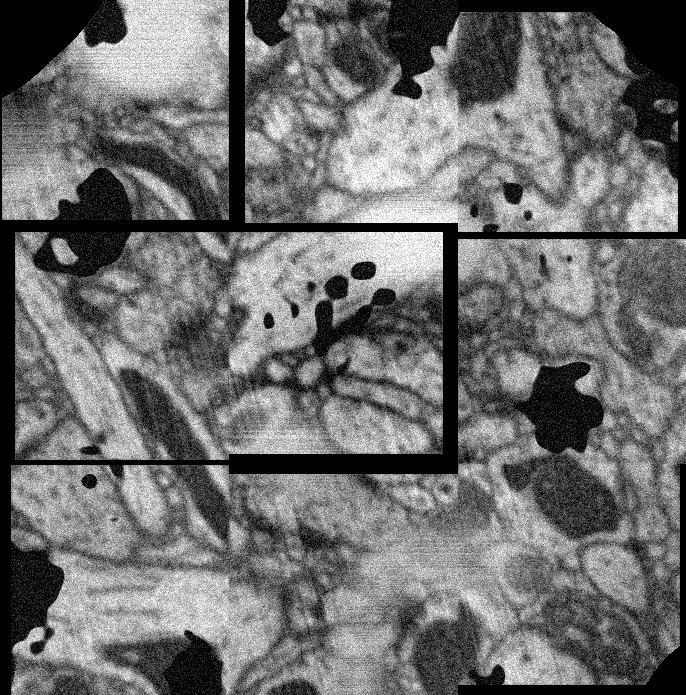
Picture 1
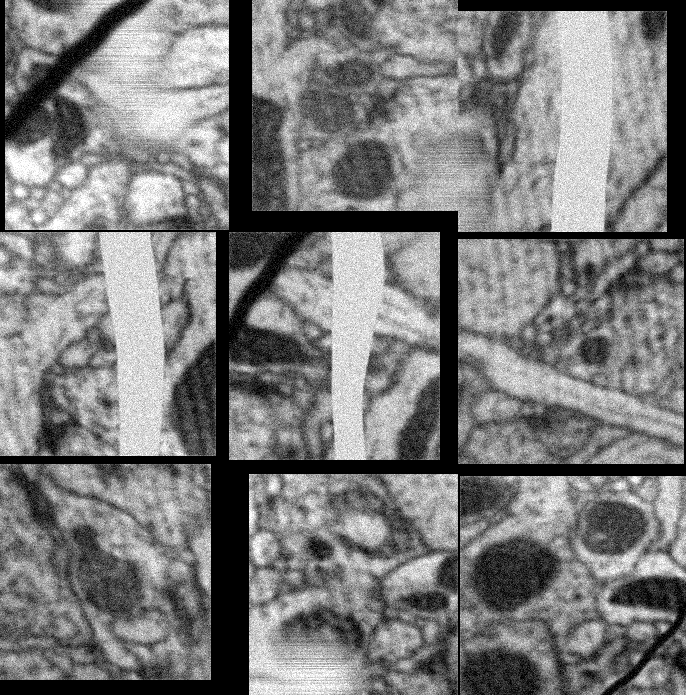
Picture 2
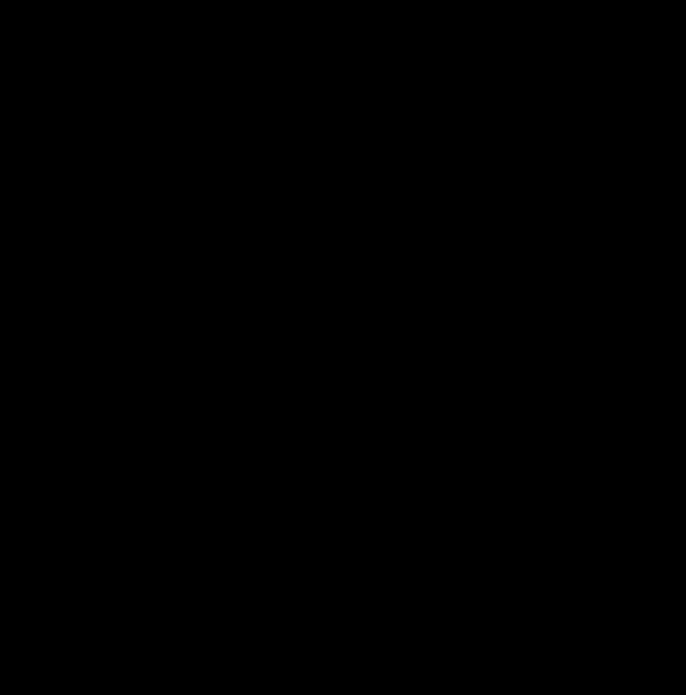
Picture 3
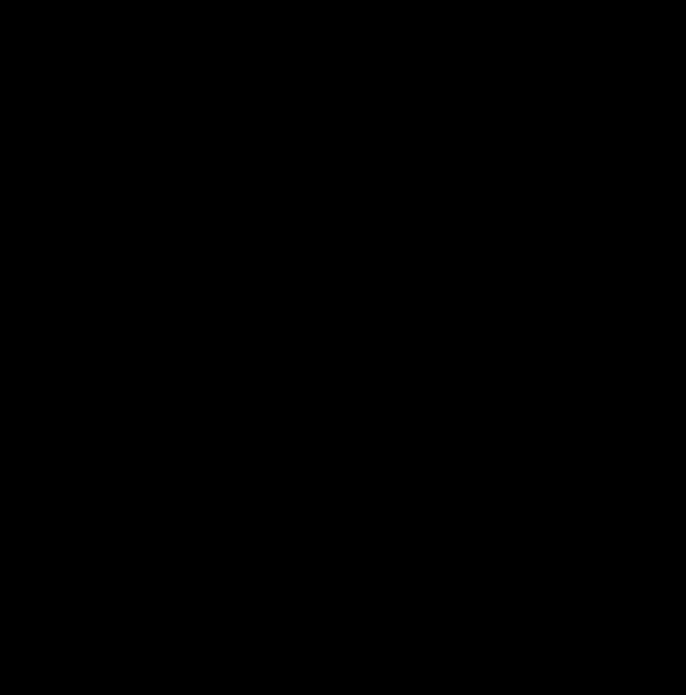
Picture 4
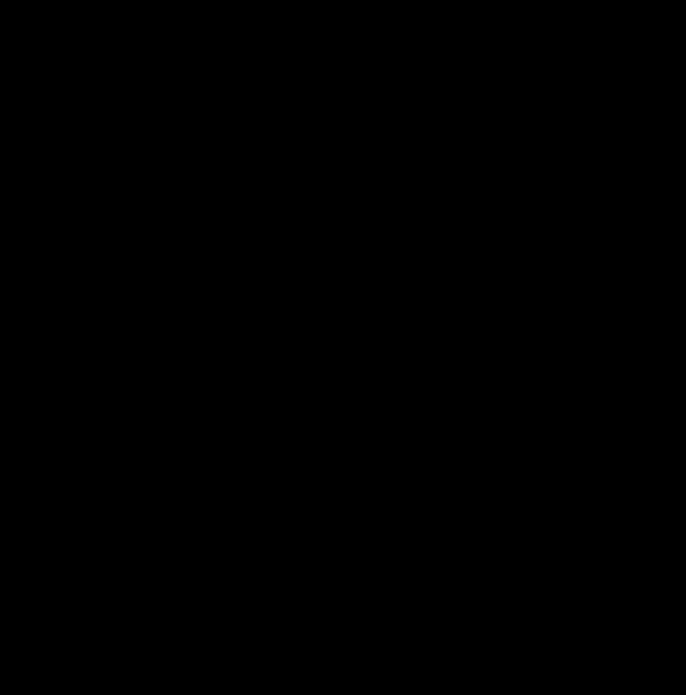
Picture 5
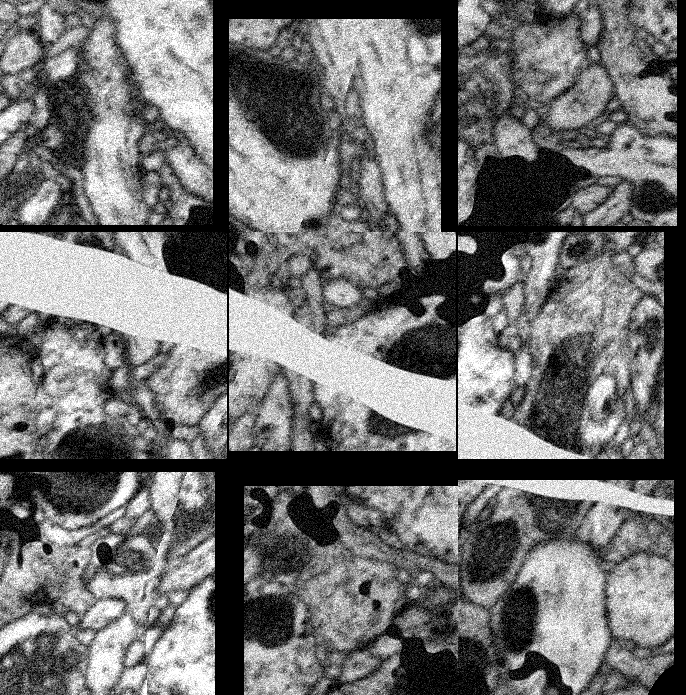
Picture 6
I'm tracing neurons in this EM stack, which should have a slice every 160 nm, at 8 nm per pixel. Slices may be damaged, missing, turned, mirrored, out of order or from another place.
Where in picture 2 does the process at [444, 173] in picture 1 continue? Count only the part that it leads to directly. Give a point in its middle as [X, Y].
[77, 245]

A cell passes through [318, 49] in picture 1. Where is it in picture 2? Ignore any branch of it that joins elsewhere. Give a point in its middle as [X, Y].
[398, 66]

